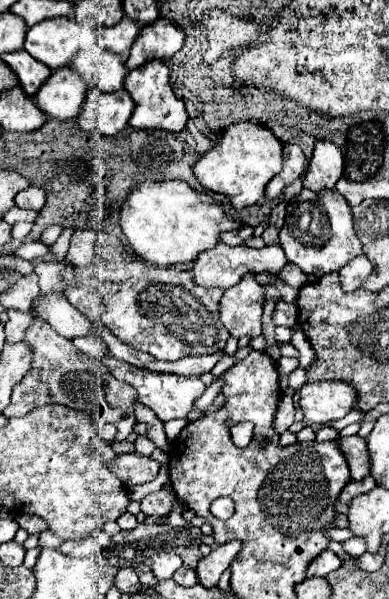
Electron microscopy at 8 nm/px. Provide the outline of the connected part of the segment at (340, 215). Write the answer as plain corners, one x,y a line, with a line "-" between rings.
304,188
294,200
288,202
286,220
280,230
280,246
284,248
286,258
304,274
318,276
338,272
346,262
362,254
360,240
354,234
350,206
334,188
320,190
320,194

